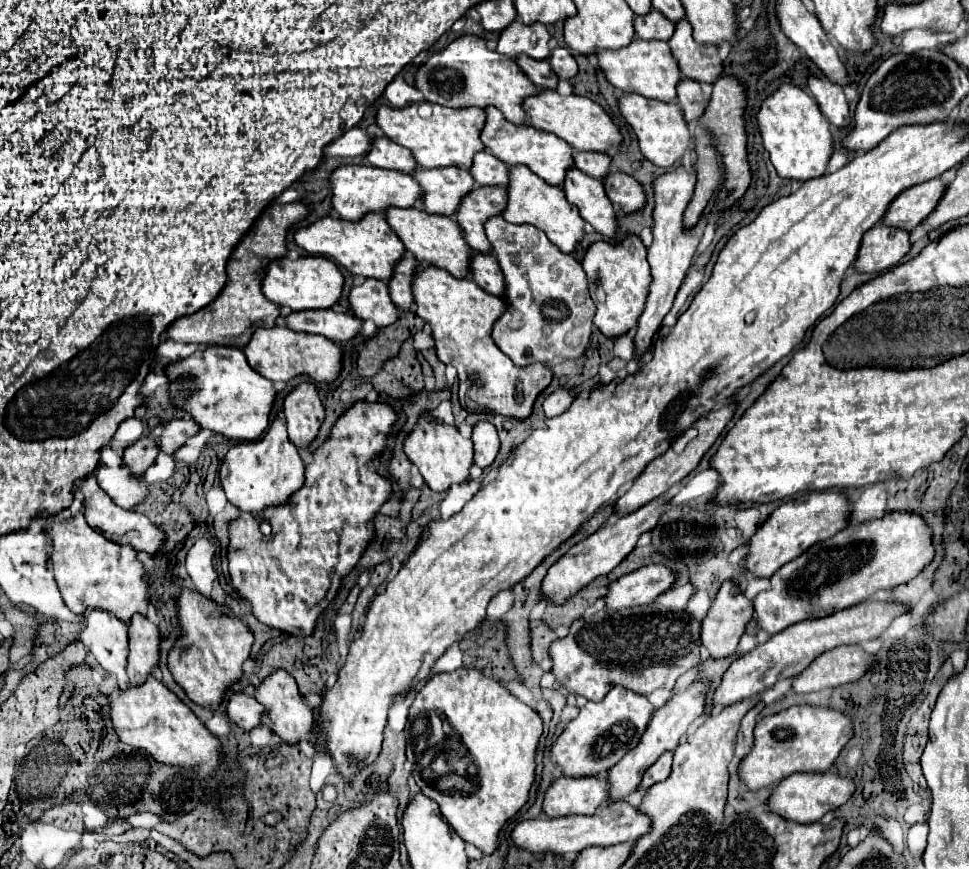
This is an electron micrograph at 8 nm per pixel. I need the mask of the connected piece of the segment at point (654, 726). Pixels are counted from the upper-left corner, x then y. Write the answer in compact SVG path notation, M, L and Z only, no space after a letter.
M693 683L687 691L671 697L661 709L655 711L655 715L651 717L639 745L635 749L631 749L609 773L607 773L607 781L611 785L611 801L623 801L627 795L631 795L633 791L639 789L643 773L659 759L659 755L663 751L673 751L681 739L681 735L687 731L689 723L693 723L705 709L705 691L707 691L707 683Z

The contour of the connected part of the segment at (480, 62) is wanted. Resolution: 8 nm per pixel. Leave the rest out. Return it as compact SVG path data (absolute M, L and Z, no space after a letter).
M461 35L443 51L431 55L431 63L423 63L415 71L415 87L425 95L425 101L445 107L487 107L495 105L511 123L525 123L521 103L533 95L537 87L517 67L515 61L491 51L481 37Z

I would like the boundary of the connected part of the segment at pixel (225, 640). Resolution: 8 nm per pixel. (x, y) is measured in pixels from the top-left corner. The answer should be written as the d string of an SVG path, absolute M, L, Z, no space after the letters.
M183 587L175 605L181 633L169 651L169 671L191 701L203 707L213 705L215 709L221 703L225 689L241 679L241 665L251 653L253 633L237 615L225 611L225 605L215 603L199 591Z

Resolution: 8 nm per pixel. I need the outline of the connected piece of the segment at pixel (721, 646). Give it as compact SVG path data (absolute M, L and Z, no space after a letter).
M725 581L721 585L709 613L705 615L705 619L701 623L701 645L709 651L709 657L723 659L723 657L733 655L735 647L739 643L739 637L743 635L745 625L751 617L753 617L753 603L741 595L741 591L737 589L735 583Z

